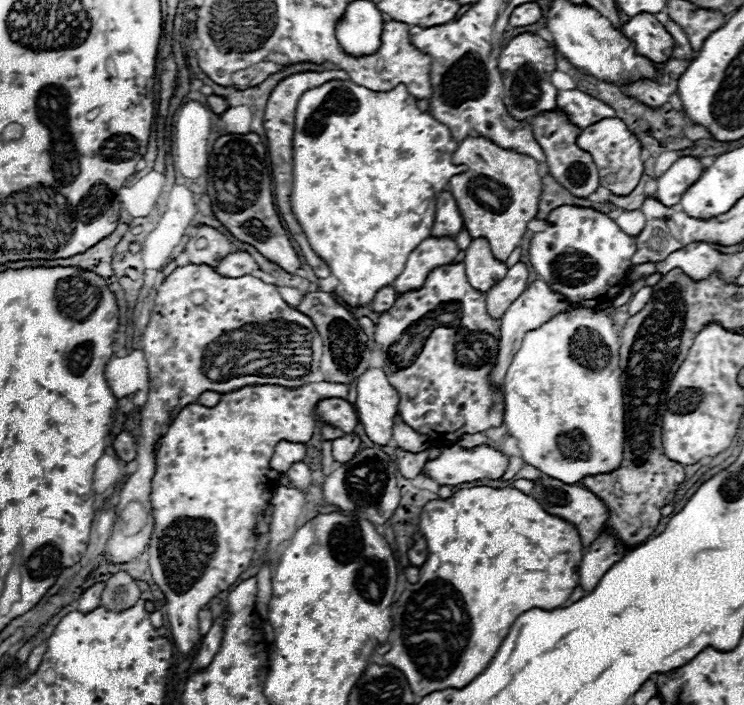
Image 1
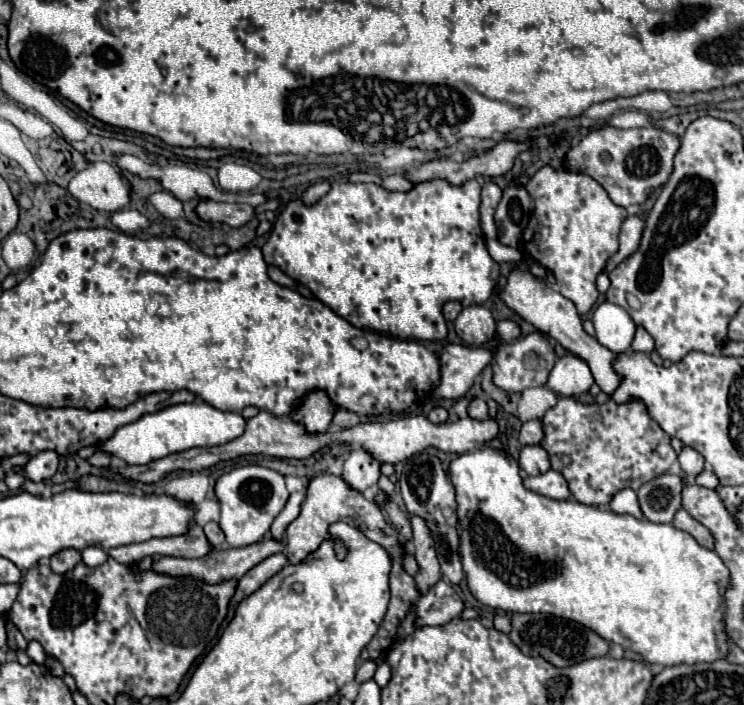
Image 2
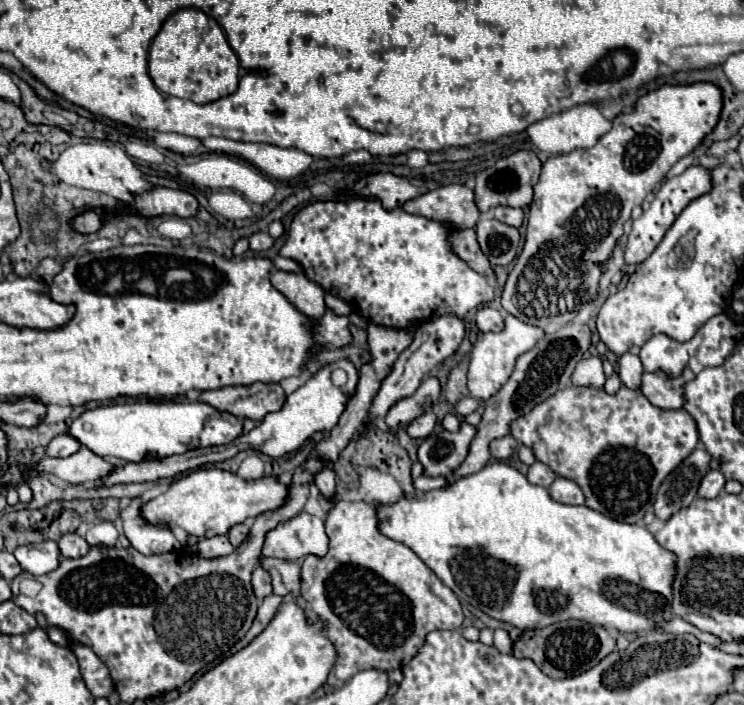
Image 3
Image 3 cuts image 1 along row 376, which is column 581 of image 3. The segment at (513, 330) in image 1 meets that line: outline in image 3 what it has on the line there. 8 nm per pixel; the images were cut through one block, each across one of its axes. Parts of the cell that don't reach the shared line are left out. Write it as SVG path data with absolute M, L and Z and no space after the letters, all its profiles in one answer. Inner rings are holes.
M556 478L550 486L550 496L556 502L562 504L584 504L584 494L580 490L580 486L574 480L568 478Z

